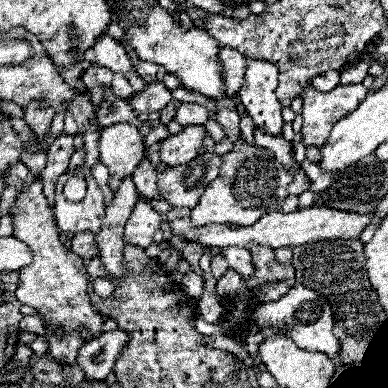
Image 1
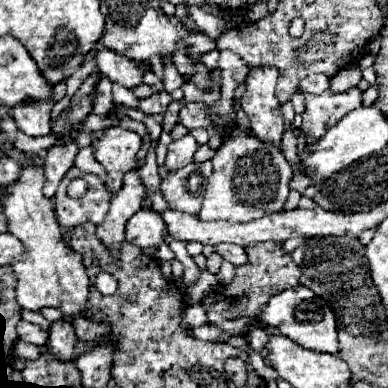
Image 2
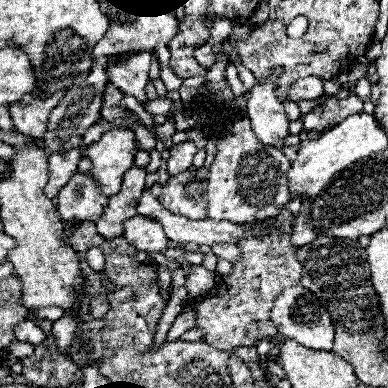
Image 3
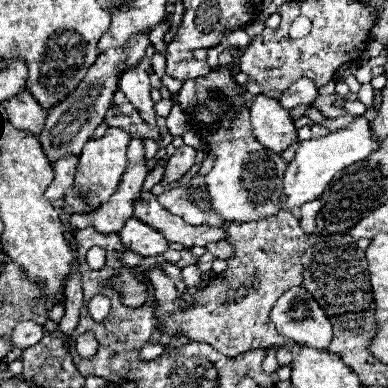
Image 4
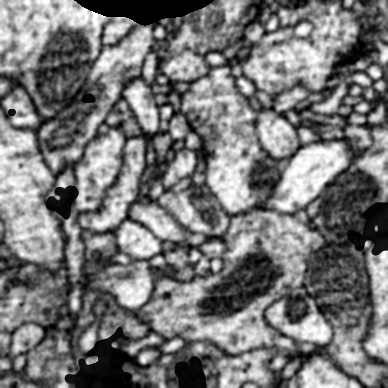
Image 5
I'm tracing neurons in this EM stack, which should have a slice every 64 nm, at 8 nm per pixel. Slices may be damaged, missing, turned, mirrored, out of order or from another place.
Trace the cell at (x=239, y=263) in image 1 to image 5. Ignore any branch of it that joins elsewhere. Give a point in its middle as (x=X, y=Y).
(x=215, y=249)

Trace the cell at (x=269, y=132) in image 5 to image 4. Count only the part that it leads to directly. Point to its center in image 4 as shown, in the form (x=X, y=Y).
(x=273, y=127)

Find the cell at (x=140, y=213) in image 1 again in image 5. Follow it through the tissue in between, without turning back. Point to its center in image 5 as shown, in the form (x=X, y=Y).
(x=132, y=238)

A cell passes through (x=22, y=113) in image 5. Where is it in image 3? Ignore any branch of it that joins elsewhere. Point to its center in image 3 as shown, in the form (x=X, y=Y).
(x=31, y=117)

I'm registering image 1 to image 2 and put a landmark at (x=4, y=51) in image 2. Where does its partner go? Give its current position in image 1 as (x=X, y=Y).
(x=18, y=48)

